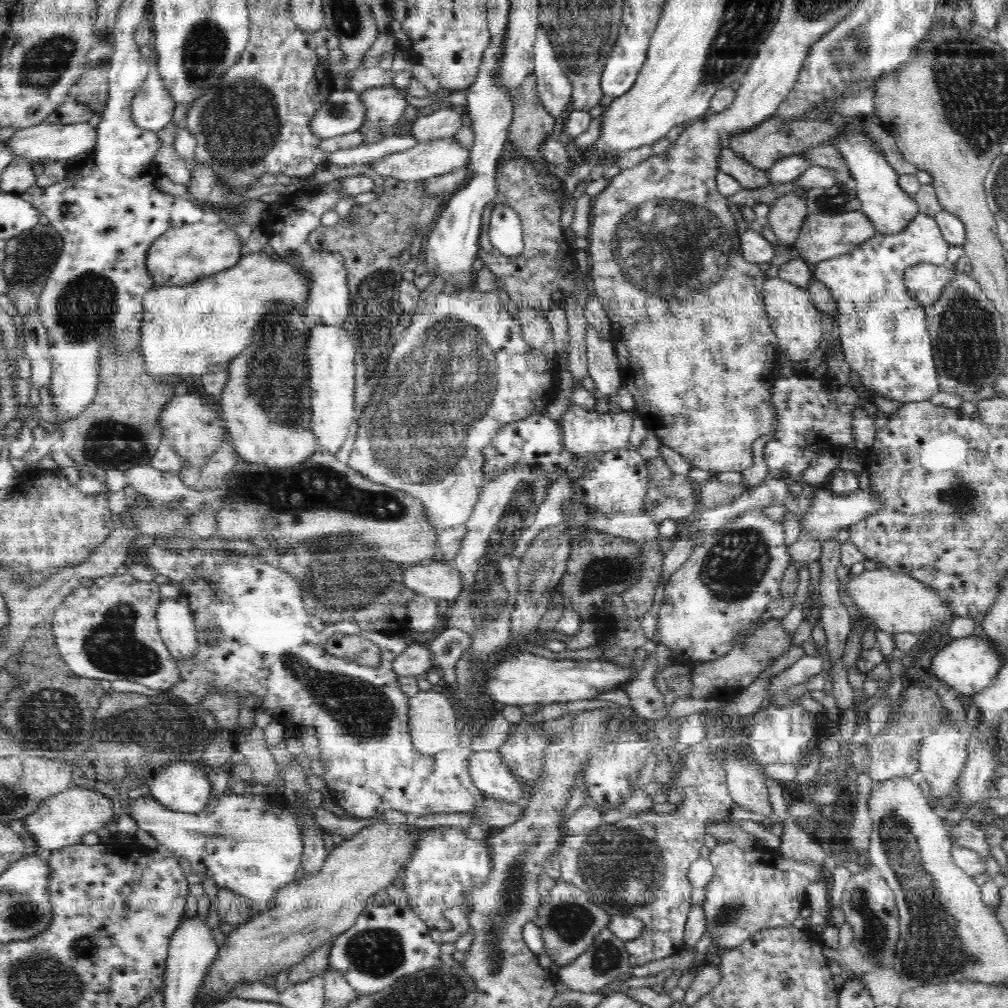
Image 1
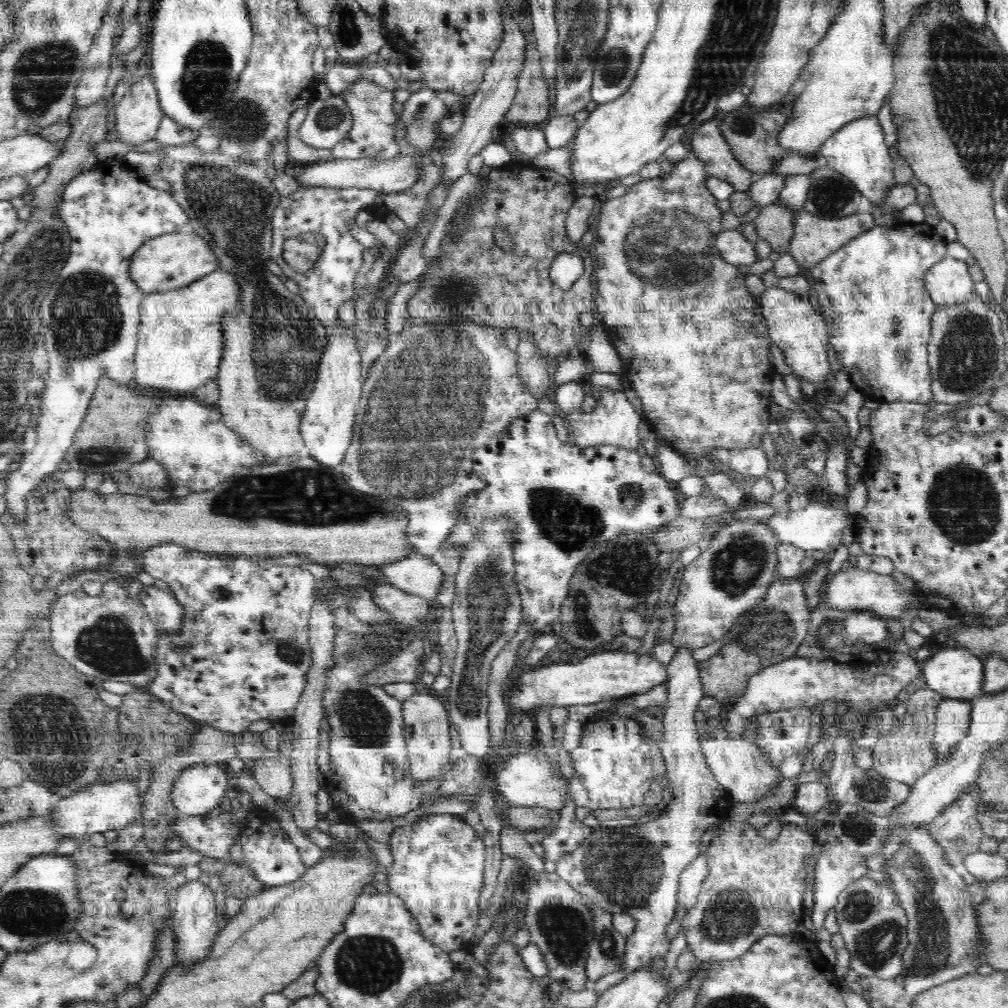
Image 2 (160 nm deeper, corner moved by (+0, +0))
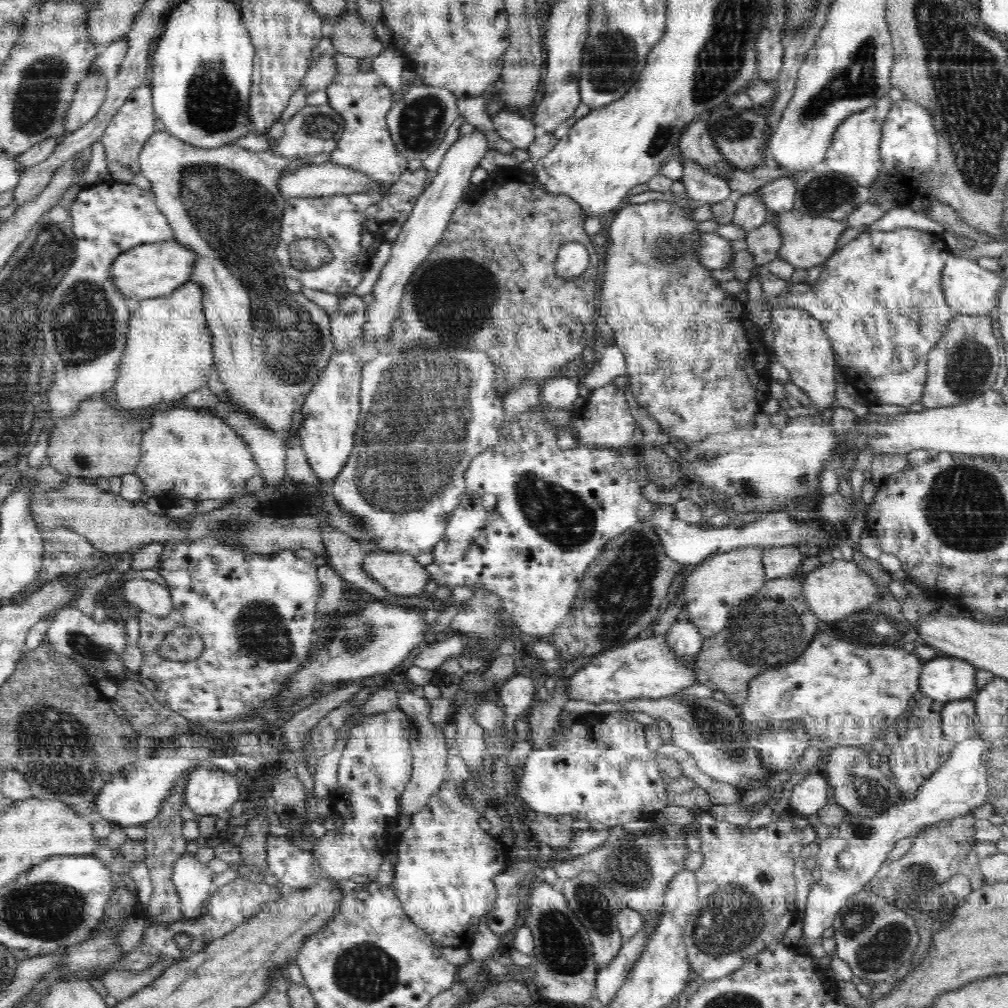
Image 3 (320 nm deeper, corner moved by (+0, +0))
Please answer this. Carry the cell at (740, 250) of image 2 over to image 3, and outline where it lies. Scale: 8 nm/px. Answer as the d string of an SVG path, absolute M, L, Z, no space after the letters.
M716 232L702 234L700 246L696 251L700 264L708 270L724 269L727 265L732 266L732 241L720 237Z

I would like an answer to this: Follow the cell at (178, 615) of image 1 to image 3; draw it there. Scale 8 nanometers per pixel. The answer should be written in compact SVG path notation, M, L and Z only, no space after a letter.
M127 579L123 586L124 598L139 607L143 615L169 615L173 602L167 587L146 579Z

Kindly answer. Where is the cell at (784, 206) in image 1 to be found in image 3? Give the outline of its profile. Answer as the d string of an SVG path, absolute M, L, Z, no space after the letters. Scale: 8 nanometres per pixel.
M771 219L748 233L745 240L747 250L753 257L753 264L758 267L772 262L777 257L778 249L782 246L782 237Z

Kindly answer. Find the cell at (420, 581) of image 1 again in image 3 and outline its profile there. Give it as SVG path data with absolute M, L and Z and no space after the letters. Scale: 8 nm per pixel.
M370 551L370 554L364 559L363 571L377 580L378 584L384 585L384 588L390 590L392 594L404 594L404 596L420 594L430 581L425 565L420 564L410 553Z

